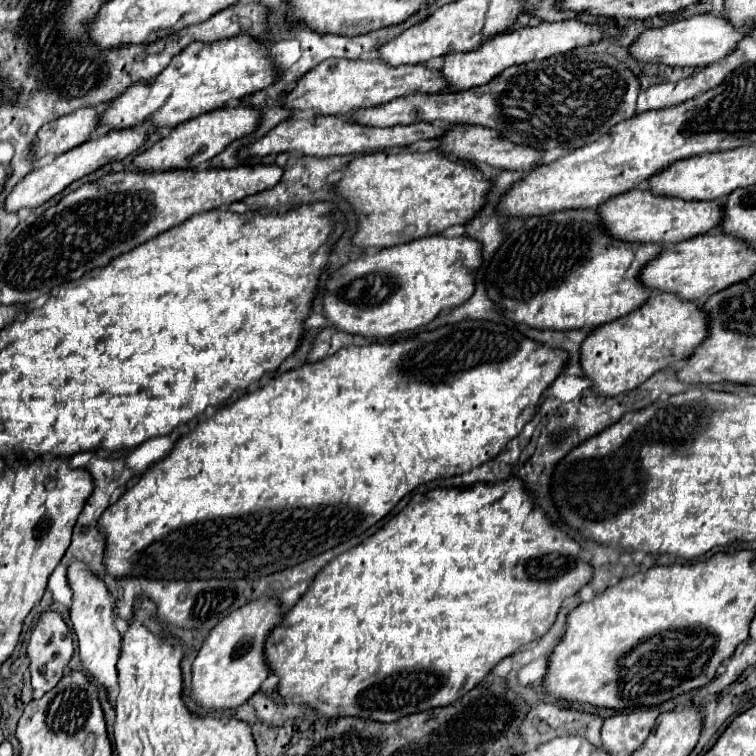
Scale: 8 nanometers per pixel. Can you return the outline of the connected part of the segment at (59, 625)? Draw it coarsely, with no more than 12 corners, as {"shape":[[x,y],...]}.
{"shape":[[58,612],[28,642],[32,688],[60,682],[74,642]]}

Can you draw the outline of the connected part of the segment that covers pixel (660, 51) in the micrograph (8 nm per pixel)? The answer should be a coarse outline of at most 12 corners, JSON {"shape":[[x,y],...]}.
{"shape":[[698,14],[650,28],[628,48],[640,64],[702,68],[744,30]]}

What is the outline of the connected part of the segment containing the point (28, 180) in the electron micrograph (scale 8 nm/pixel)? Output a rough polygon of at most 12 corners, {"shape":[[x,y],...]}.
{"shape":[[152,126],[110,130],[20,180],[6,212],[38,208],[144,144]]}

